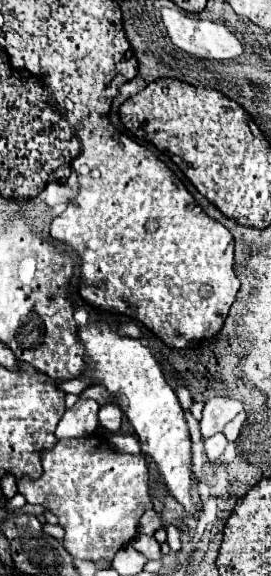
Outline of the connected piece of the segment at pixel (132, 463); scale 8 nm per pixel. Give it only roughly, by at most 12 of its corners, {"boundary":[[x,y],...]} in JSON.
{"boundary":[[98,436],[42,450],[28,504],[54,512],[64,548],[112,560],[152,508],[144,456]]}

